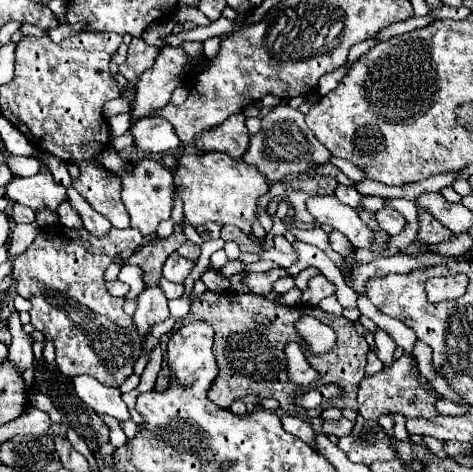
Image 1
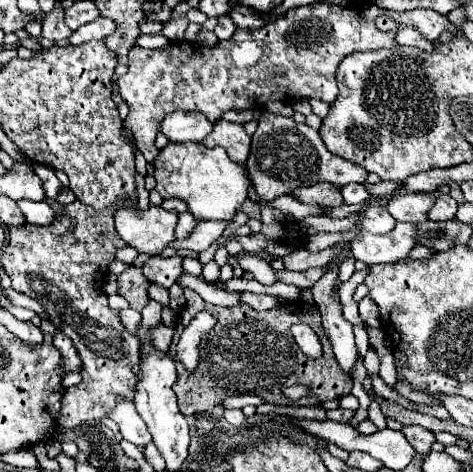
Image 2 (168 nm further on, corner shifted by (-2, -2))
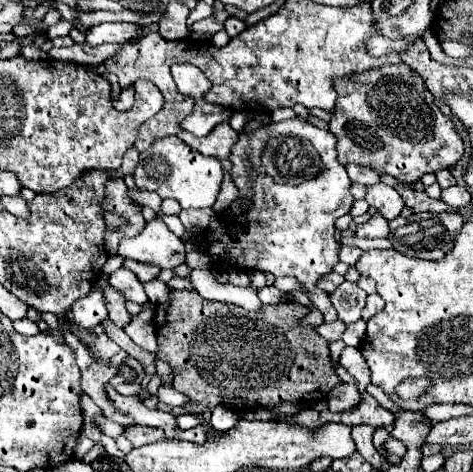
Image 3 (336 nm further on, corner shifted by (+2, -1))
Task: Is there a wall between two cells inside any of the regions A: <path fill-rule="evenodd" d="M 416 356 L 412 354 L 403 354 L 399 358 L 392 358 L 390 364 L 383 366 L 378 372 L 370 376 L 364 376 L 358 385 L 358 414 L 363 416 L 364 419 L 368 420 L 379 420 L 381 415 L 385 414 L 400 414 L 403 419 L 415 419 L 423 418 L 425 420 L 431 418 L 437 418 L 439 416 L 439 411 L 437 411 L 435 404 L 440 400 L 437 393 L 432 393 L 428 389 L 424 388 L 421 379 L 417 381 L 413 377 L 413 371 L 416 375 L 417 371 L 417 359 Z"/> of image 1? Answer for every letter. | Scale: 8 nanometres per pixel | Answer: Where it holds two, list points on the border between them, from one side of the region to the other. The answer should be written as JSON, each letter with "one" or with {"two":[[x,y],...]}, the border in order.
{"A":"one"}

